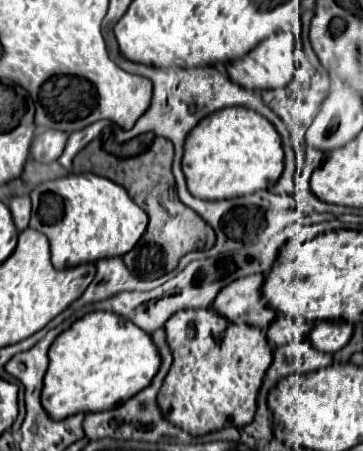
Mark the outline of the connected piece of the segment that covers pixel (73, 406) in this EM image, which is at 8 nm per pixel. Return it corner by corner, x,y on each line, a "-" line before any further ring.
104,310
88,312
64,330
48,358
50,366
48,376
44,376
42,404
56,420
76,412
108,410
130,400
152,382
162,364
160,350
150,334
120,314

